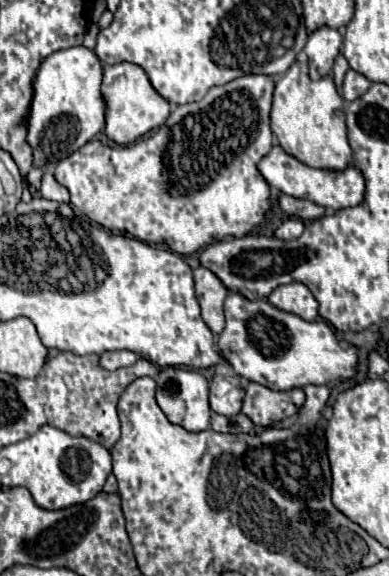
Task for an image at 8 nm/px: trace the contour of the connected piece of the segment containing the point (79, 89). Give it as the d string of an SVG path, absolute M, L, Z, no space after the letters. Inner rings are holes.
M69 47L49 55L33 81L35 97L27 119L27 141L33 149L35 167L51 167L65 159L105 127L105 99L101 95L103 67L99 57L83 47Z

